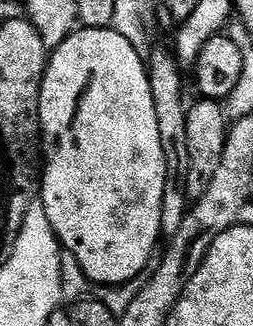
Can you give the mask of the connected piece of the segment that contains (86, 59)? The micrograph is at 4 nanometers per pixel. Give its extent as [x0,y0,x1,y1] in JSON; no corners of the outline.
[39,27,167,287]

